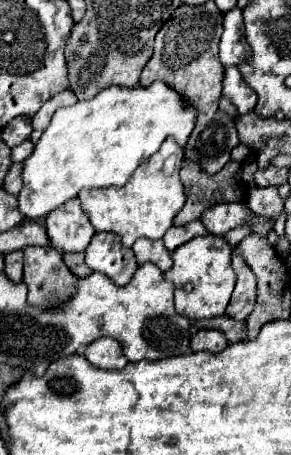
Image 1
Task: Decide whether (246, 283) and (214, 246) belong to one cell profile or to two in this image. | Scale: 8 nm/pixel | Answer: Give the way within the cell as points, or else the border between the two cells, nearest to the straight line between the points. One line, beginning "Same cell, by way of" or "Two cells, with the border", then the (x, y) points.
Two cells, with the border (225, 315), (225, 311), (228, 307), (233, 289), (235, 288), (235, 272), (232, 268), (231, 263), (233, 258), (233, 249)

